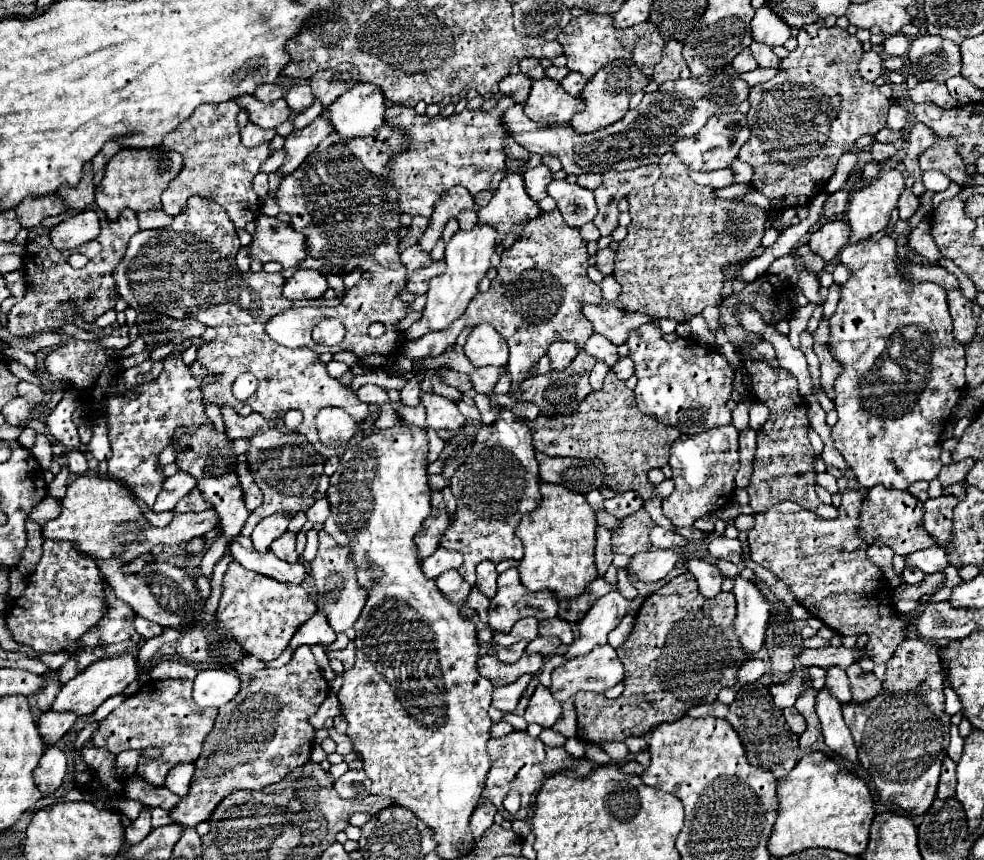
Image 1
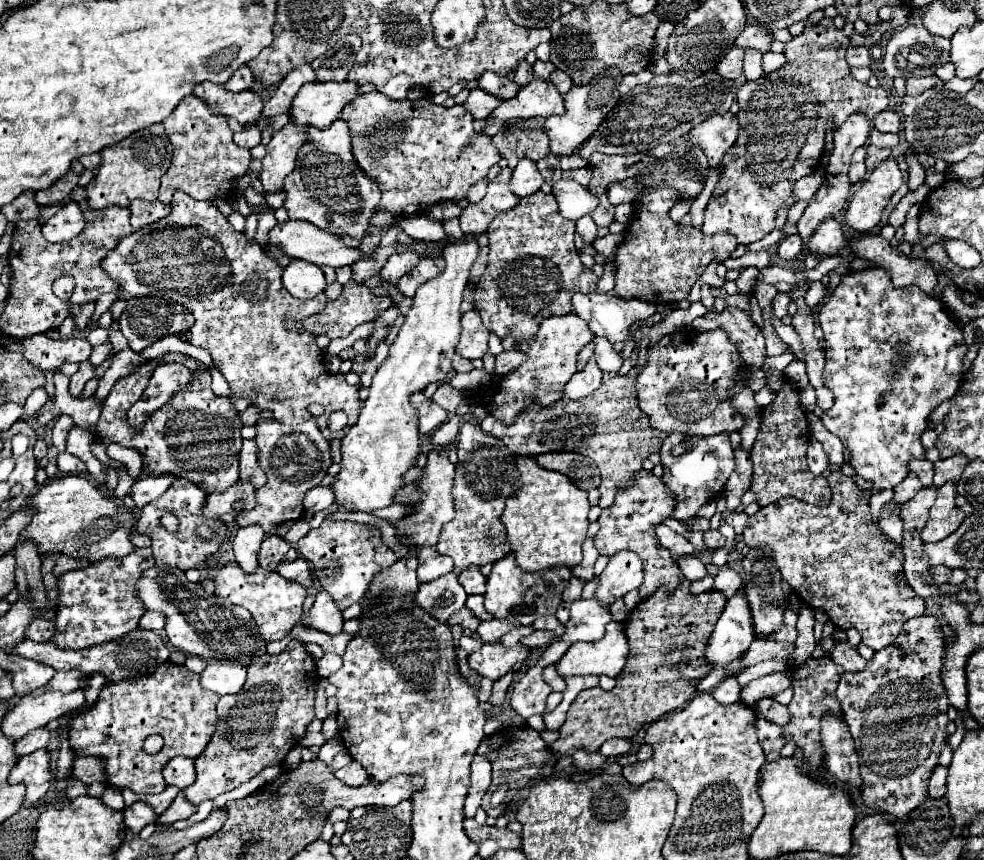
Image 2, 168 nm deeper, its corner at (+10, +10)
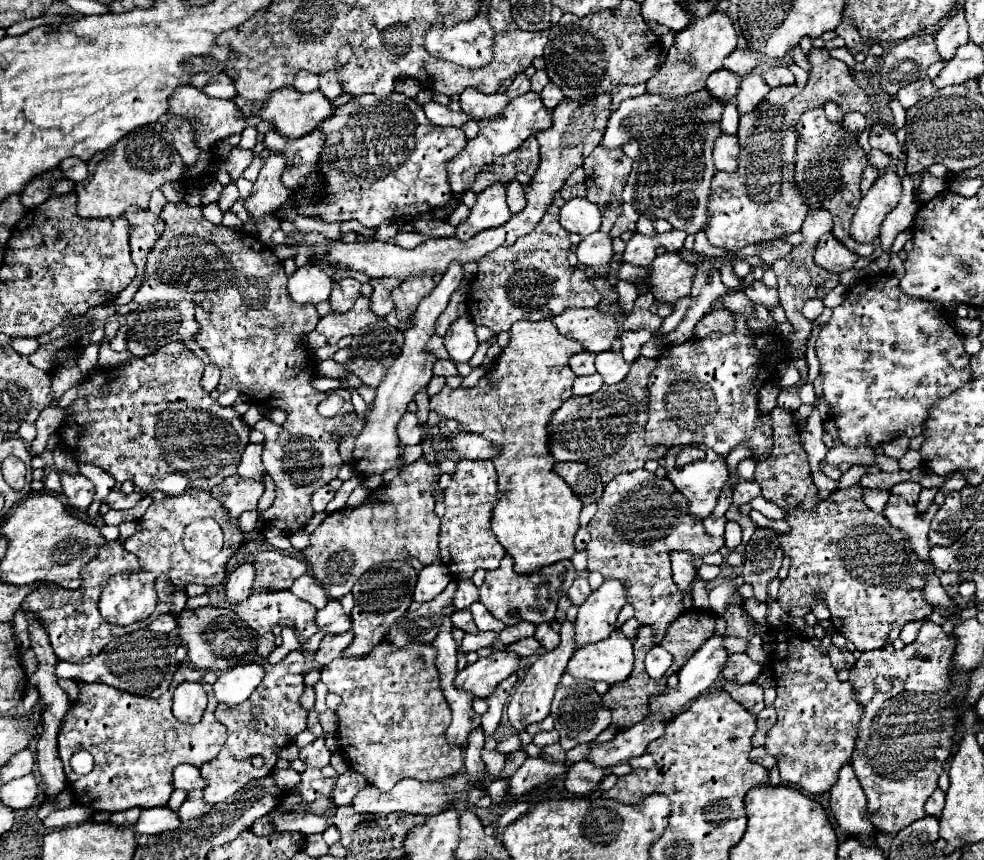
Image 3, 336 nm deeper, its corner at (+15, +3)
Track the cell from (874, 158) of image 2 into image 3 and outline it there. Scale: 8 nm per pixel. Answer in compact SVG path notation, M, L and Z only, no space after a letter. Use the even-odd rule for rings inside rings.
M870 165L864 169L864 173L862 173L862 183L860 183L860 193L862 193L862 195L868 193L868 189L870 189L872 183L878 179L878 175L880 175L880 171L874 169L874 167L870 167Z

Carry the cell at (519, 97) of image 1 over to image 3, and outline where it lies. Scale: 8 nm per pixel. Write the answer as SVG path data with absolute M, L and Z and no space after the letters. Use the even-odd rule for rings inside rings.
M466 89L460 95L460 107L464 113L472 113L472 119L484 119L484 117L494 117L498 115L508 103L508 97L504 93L494 93L494 95L484 95L476 89Z

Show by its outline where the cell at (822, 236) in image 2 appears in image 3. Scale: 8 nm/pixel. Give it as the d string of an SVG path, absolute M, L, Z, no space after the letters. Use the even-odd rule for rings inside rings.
M828 233L820 239L816 253L814 253L816 265L820 265L822 269L832 271L832 273L842 273L842 271L852 269L856 259L858 259L858 255L852 253L850 249L846 249L842 243L838 243L832 233Z

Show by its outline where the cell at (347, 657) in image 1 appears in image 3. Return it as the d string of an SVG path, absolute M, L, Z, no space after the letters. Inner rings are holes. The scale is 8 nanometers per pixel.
M346 631L346 633L340 633L340 635L326 635L320 643L320 649L316 651L314 659L320 663L320 665L328 665L332 659L340 657L340 653L352 643L352 631Z

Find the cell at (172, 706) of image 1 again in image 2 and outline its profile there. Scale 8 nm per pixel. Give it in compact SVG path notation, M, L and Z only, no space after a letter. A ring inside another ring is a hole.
M165 662L153 674L145 676L145 680L109 682L101 690L93 710L73 718L69 742L79 754L105 760L105 772L111 786L157 794L167 786L161 768L175 756L197 758L211 740L217 724L217 700L217 694L201 688L199 674L185 666ZM151 734L165 738L163 748L153 756L143 752L143 740Z

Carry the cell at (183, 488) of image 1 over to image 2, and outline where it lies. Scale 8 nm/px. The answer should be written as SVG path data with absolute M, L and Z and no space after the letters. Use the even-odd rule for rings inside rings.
M149 474L141 480L137 480L131 488L131 496L137 504L137 508L143 508L147 506L151 500L159 498L171 484L175 482L173 474L161 474L161 478L157 478L155 474Z

